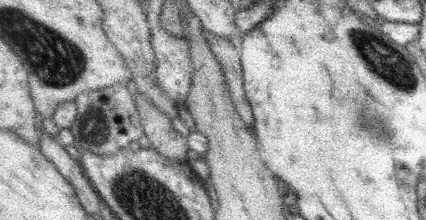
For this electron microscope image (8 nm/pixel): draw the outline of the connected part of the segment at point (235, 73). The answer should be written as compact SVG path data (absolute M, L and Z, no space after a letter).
M205 28L203 29L203 35L207 38L207 42L210 42L211 51L218 63L221 64L221 69L223 69L225 81L237 112L243 122L253 131L254 116L245 93L240 53L235 50L233 44L227 38L219 38L219 36L215 36Z

